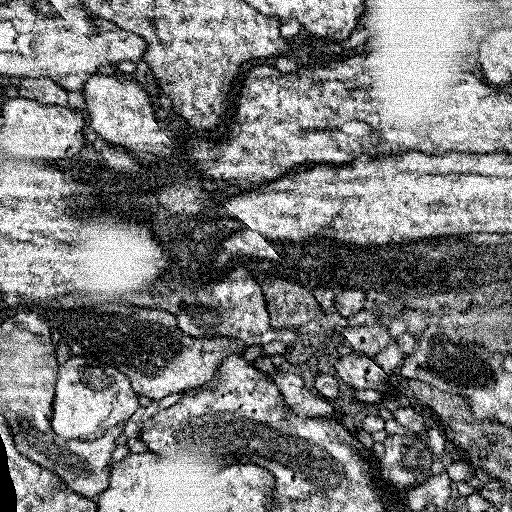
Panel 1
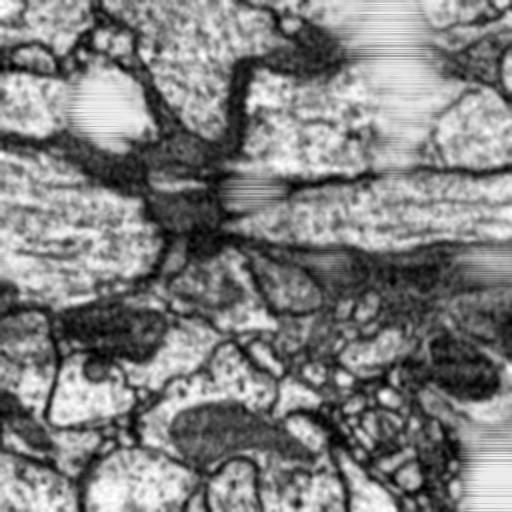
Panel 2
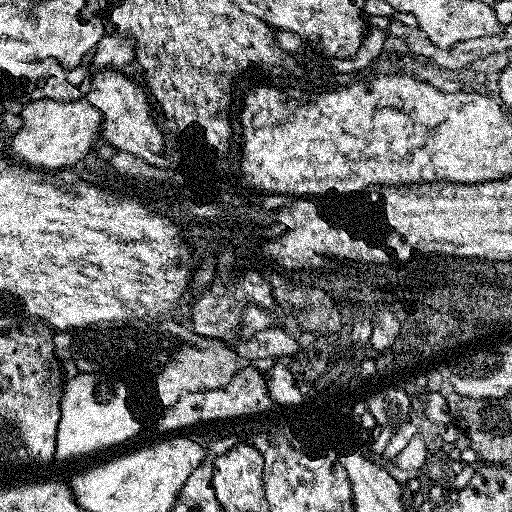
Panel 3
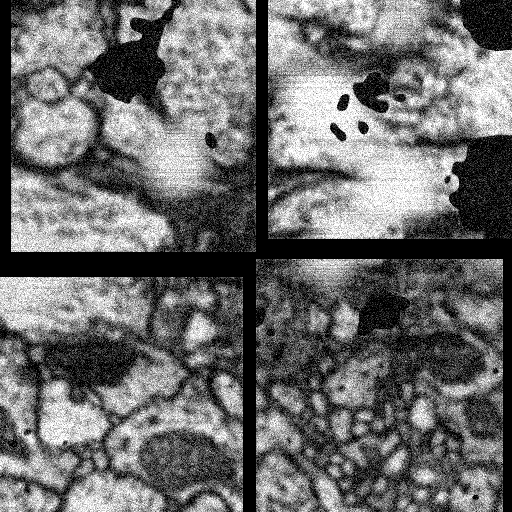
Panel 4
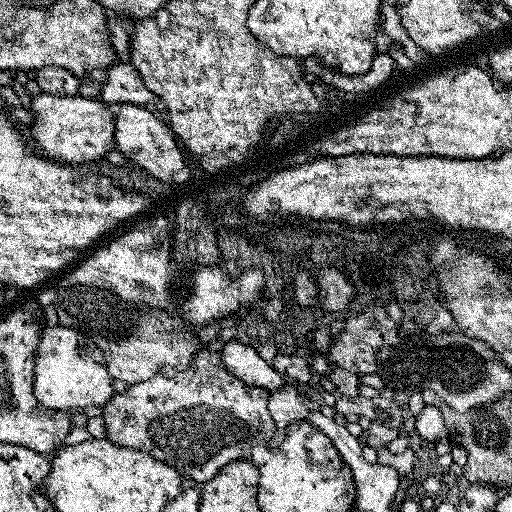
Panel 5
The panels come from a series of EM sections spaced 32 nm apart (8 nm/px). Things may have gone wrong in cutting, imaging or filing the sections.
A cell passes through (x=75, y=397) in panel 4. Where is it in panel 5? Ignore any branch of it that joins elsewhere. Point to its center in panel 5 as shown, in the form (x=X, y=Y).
(x=71, y=371)

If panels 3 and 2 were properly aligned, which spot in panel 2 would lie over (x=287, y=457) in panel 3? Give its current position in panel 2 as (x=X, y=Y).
(x=278, y=460)

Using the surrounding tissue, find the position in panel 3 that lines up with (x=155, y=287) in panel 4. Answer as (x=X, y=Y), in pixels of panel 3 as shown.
(x=200, y=274)

